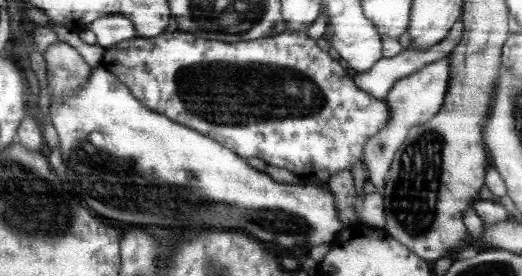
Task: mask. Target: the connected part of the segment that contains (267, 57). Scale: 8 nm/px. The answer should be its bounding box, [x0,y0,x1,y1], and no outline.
[99,28,390,177]

